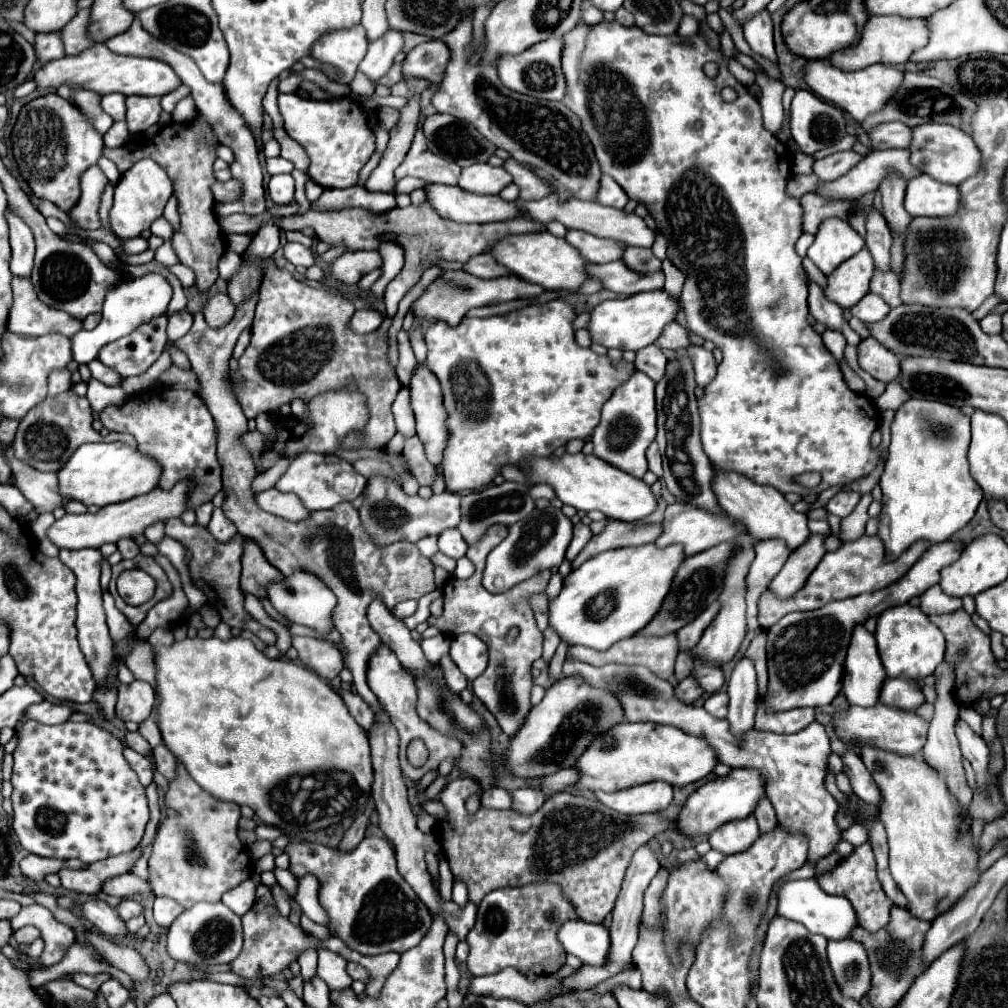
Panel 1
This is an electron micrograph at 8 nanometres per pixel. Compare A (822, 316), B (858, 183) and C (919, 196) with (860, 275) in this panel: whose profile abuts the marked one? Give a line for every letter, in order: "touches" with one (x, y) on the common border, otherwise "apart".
A: touches (832, 300)
B: apart
C: apart

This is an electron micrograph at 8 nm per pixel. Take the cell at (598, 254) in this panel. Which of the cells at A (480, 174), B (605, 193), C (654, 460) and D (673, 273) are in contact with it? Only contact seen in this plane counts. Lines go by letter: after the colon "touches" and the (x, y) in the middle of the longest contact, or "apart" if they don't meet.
A: apart
B: apart
C: apart
D: apart

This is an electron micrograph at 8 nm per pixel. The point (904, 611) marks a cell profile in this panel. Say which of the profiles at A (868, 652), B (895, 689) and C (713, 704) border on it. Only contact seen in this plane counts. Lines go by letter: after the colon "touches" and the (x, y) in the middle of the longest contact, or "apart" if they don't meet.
A: touches (879, 656)
B: touches (902, 676)
C: apart

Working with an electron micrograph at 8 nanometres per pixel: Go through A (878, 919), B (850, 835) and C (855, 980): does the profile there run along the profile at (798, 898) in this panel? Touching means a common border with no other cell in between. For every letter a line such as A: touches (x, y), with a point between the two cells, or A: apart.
A: touches (839, 895)
B: apart
C: touches (838, 939)

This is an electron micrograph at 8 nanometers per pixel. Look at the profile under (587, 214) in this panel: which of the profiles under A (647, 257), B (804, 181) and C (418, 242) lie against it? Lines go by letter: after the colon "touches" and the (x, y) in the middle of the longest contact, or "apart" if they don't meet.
A: touches (638, 246)
B: apart
C: touches (535, 220)

